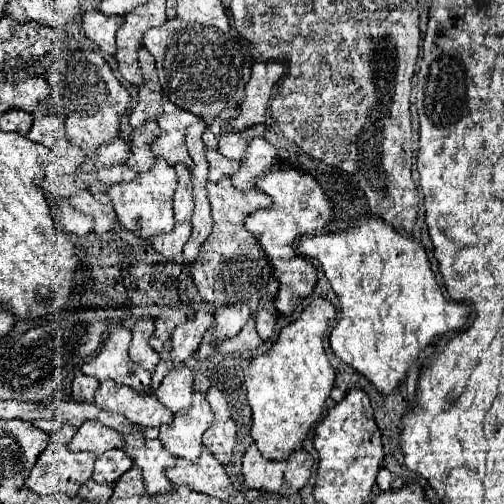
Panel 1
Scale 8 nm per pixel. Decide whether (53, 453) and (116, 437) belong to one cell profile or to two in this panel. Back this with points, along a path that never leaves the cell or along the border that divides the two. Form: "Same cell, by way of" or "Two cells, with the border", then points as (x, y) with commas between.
Two cells, with the border (78, 427), (76, 435), (70, 442), (69, 449), (75, 453), (91, 452), (97, 457)

